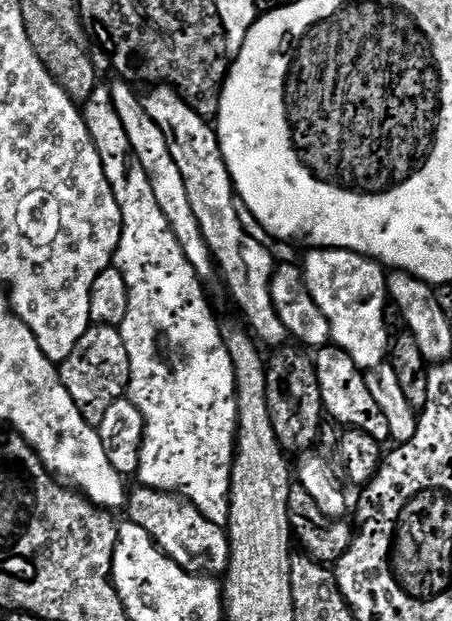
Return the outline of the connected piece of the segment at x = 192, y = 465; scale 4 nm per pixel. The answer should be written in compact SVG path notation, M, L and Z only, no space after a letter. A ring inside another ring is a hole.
M99 85L92 93L92 97L88 97L81 112L88 125L88 133L100 153L104 173L112 185L112 193L120 205L122 214L122 236L118 251L114 254L114 263L128 285L128 313L124 317L120 330L124 337L124 349L128 349L128 361L130 362L128 398L131 403L136 405L136 409L140 409L146 422L146 428L142 434L142 453L138 458L137 482L143 487L166 491L170 495L179 495L182 499L188 500L193 507L200 509L200 513L204 513L204 517L208 517L208 521L226 527L230 522L230 474L234 464L234 442L238 440L238 386L236 385L236 369L232 369L232 357L228 357L228 345L224 345L222 327L220 322L218 323L217 317L214 316L209 301L206 300L206 291L202 288L205 287L203 280L199 279L196 269L192 269L188 257L184 257L184 249L180 249L180 241L176 241L176 233L172 233L172 229L168 225L168 217L164 217L164 213L160 213L160 205L156 205L156 196L152 194L148 173L144 173L144 165L140 165L136 153L130 149L128 133L124 131L124 124L120 121L120 113L116 111L116 105L112 103L109 86Z

